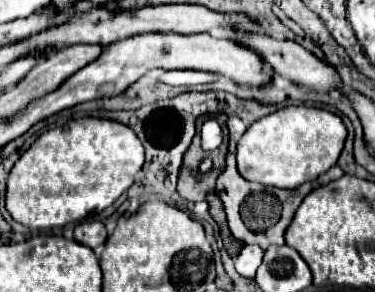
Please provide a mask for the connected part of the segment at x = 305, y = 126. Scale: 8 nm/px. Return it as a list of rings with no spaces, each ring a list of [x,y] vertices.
[[[305,105],[285,106],[255,121],[237,143],[237,167],[247,181],[295,189],[329,171],[345,145],[347,127],[335,113]]]

